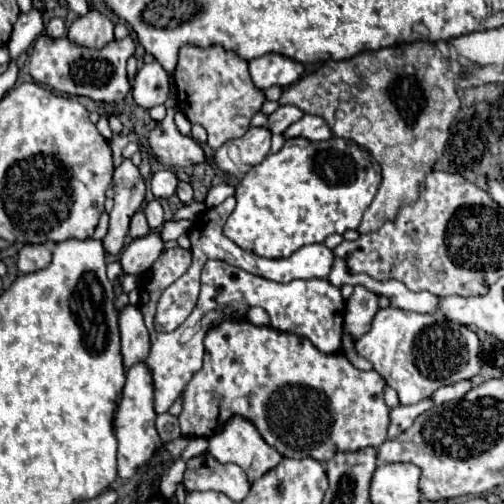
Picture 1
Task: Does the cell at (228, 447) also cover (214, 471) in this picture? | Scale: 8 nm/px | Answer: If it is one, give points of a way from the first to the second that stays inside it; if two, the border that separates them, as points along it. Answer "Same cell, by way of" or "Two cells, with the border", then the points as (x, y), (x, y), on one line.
Two cells, with the border (207, 453), (213, 459), (219, 461), (219, 463), (235, 463), (235, 465), (239, 465), (247, 473), (252, 484)

